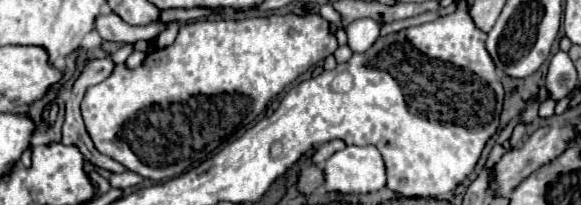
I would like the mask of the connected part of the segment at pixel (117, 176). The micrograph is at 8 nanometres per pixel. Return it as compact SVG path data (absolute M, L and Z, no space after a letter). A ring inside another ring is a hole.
M123 171L123 173L113 173L109 177L109 183L111 187L121 187L121 189L127 189L127 187L135 187L143 181L143 177L135 171Z

